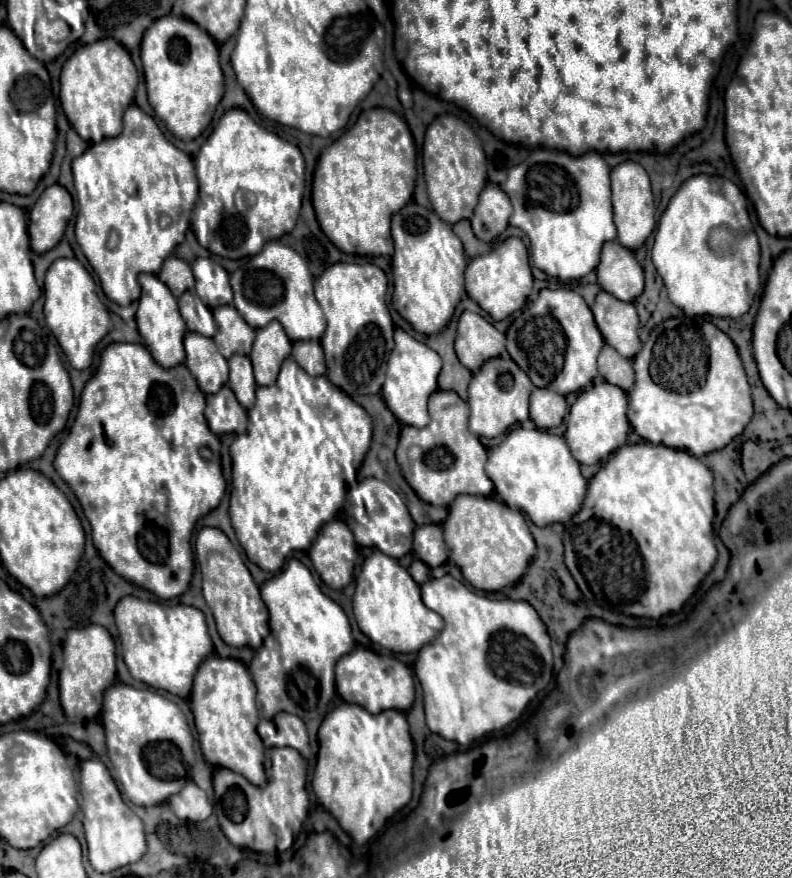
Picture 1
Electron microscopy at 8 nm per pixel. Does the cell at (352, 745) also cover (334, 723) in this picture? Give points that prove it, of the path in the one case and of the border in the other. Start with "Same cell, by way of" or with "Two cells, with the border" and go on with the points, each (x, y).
Same cell, by way of (350, 745), (343, 727)

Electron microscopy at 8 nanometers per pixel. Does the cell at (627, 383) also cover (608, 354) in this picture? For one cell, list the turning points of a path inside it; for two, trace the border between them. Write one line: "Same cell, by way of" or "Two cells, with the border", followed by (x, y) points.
Same cell, by way of (612, 371)

